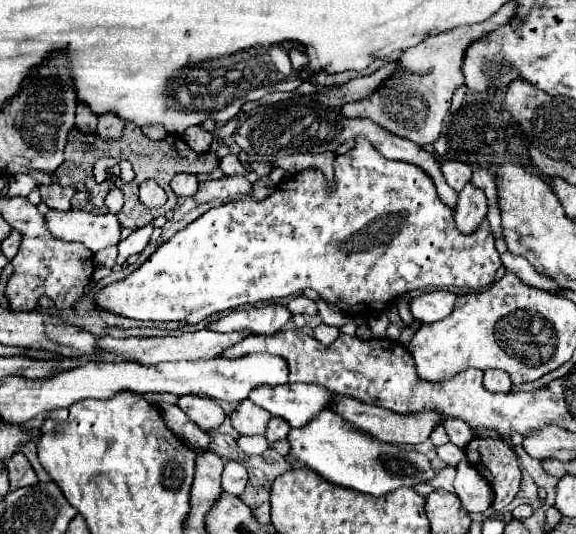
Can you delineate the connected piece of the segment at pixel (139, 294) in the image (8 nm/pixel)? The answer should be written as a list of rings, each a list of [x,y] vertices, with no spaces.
[[[356,140],[356,146],[352,150],[348,150],[346,154],[336,156],[334,162],[334,182],[328,182],[326,176],[322,174],[322,170],[318,168],[306,168],[294,176],[290,176],[286,182],[278,184],[276,190],[266,198],[266,200],[238,200],[238,202],[228,202],[224,206],[212,208],[208,210],[204,216],[200,216],[196,222],[192,222],[190,226],[186,226],[184,230],[180,230],[178,234],[174,234],[168,242],[164,242],[134,274],[130,274],[128,278],[114,282],[106,288],[102,288],[96,296],[96,306],[110,310],[114,314],[126,316],[126,318],[134,318],[134,320],[160,320],[160,322],[168,322],[168,320],[184,320],[190,324],[196,324],[204,318],[208,318],[214,312],[222,312],[222,310],[232,310],[244,304],[256,304],[256,302],[270,302],[270,300],[278,300],[284,296],[292,296],[298,294],[304,288],[312,288],[320,294],[320,298],[328,304],[338,306],[342,312],[346,312],[348,316],[368,316],[364,312],[382,312],[386,310],[386,306],[410,292],[410,290],[420,290],[420,288],[428,288],[428,286],[460,286],[460,288],[486,288],[488,284],[494,282],[494,274],[496,270],[502,266],[500,262],[500,254],[494,246],[496,238],[492,234],[490,222],[488,218],[484,218],[480,222],[480,226],[470,232],[464,234],[458,230],[456,222],[454,222],[454,210],[448,208],[436,188],[434,182],[430,180],[430,176],[426,172],[422,172],[422,168],[418,168],[416,164],[410,162],[400,162],[400,160],[388,160],[384,158],[368,140]]]

